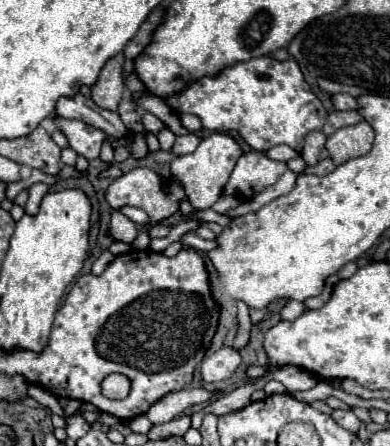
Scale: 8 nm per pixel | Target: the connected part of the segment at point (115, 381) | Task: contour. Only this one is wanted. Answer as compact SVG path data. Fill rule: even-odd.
M111 373L101 383L101 391L109 399L125 399L129 395L129 389L131 381L123 373Z

